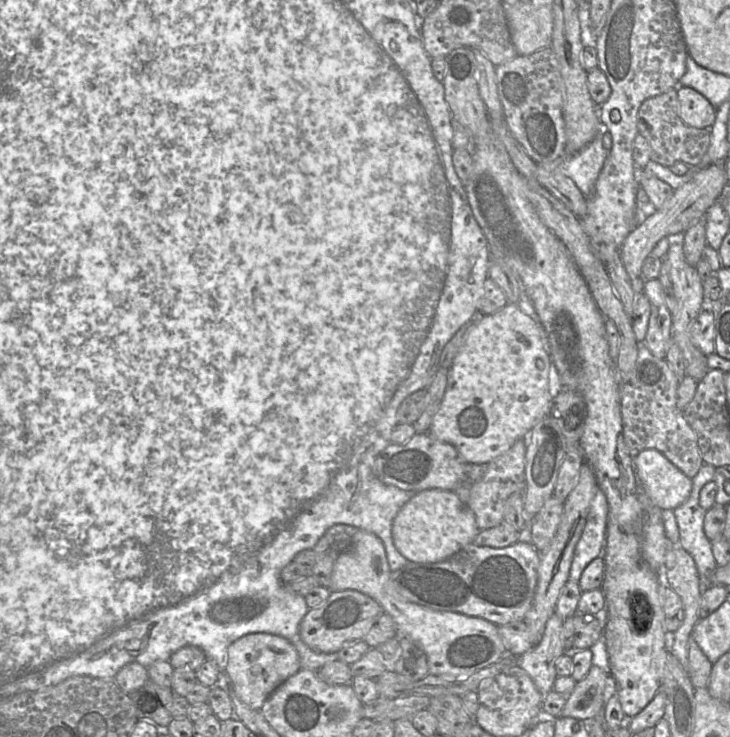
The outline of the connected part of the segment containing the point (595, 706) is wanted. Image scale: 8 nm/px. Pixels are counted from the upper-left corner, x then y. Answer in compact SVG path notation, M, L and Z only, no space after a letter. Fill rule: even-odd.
M593 665L567 696L560 716L578 720L595 717L605 706L604 690L609 671Z

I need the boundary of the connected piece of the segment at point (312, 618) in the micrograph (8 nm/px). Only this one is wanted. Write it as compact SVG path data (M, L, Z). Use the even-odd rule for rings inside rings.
M350 589L333 591L324 603L308 610L300 622L299 635L301 640L316 652L338 652L345 645L364 641L382 611L383 608L375 599L362 592Z

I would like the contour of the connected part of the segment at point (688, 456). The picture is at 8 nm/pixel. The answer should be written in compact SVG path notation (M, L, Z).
M639 343L634 370L622 377L620 385L623 436L629 454L634 458L644 449L656 449L681 472L692 479L704 461L697 436L676 405L676 391L680 379L671 370L665 358L657 358Z

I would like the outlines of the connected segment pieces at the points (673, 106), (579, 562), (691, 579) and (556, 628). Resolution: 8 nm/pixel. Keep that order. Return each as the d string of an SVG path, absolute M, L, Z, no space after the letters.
M677 88L646 99L639 108L637 125L638 133L650 144L650 160L665 167L670 168L678 161L696 167L701 163L710 146L711 129L688 126L680 118Z
M598 489L592 499L586 525L576 545L570 568L569 579L576 583L579 583L583 571L594 559L603 557L608 511L606 495Z
M679 545L666 554L662 580L680 596L683 603L684 618L674 632L675 640L670 653L688 672L688 642L695 624L700 619L700 600L704 587L692 556Z
M554 613L546 623L540 641L517 659L517 665L531 677L543 697L553 689L557 660L567 653L561 641L563 624L564 620Z

